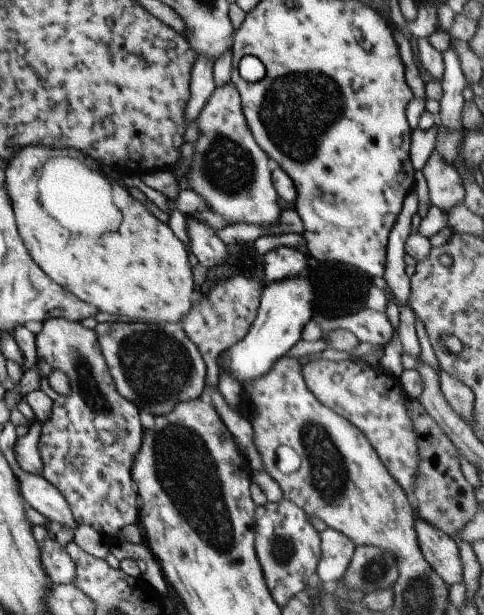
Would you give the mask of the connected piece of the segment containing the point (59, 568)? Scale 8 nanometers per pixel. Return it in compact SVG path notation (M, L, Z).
M49 537L40 549L42 551L40 557L51 583L73 584L76 567L67 551L56 540L51 540Z

